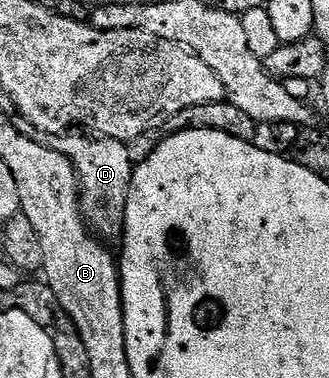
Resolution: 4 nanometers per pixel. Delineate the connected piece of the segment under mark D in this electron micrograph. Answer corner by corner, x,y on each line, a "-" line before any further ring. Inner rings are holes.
45,132
41,139
45,146
71,159
75,177
79,180
79,211
82,212
88,229
104,242
118,241
123,234
125,206
133,171
133,159
131,160
131,152
127,149
130,147
122,140
92,138
87,134

